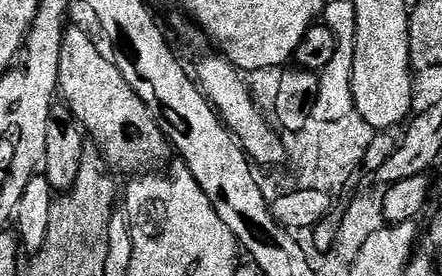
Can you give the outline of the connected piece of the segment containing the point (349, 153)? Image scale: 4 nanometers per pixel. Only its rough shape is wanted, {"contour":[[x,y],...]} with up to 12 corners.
{"contour":[[356,111],[311,118],[293,139],[300,186],[335,190],[374,128]]}

